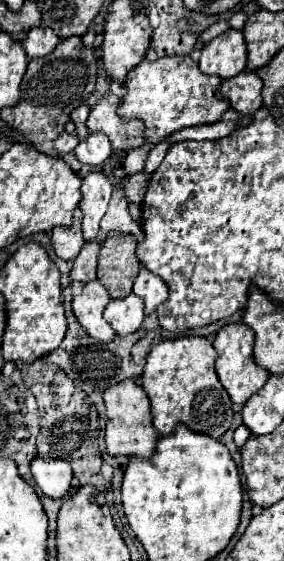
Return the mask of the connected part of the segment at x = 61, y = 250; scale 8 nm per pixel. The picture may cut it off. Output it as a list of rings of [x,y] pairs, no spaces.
[[[78,207],[74,211],[74,219],[72,219],[72,227],[54,227],[52,229],[52,245],[54,245],[54,251],[60,259],[64,261],[72,261],[82,245],[84,245],[84,239],[82,239],[82,209]]]

